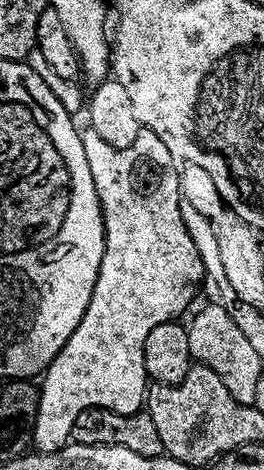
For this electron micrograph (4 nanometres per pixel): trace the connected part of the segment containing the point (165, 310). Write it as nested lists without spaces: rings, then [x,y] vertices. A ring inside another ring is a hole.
[[[88,127],[82,133],[82,147],[86,151],[86,163],[90,163],[90,175],[94,175],[94,187],[98,191],[100,210],[104,216],[104,250],[102,251],[102,263],[98,267],[98,279],[94,283],[94,291],[90,295],[90,303],[86,307],[86,315],[82,315],[82,323],[78,323],[78,327],[74,327],[74,335],[70,335],[70,339],[66,339],[62,351],[58,351],[55,359],[48,364],[48,368],[42,374],[44,382],[39,382],[38,385],[40,390],[38,415],[34,419],[34,427],[32,428],[32,445],[35,452],[38,453],[56,453],[69,444],[74,419],[78,419],[78,415],[82,415],[82,411],[109,409],[119,413],[139,413],[145,408],[146,390],[150,384],[150,378],[144,366],[146,335],[150,335],[150,331],[154,331],[154,327],[158,327],[158,323],[177,320],[181,316],[179,313],[195,299],[196,288],[199,287],[200,280],[205,280],[206,277],[200,252],[186,227],[184,216],[180,210],[180,175],[174,171],[174,159],[170,159],[170,151],[166,151],[166,143],[162,143],[162,139],[158,139],[158,135],[154,135],[154,131],[141,128],[138,139],[134,139],[134,143],[130,143],[130,147],[112,149],[110,143],[106,143],[106,139],[102,139],[102,135],[98,135],[98,131]]]

